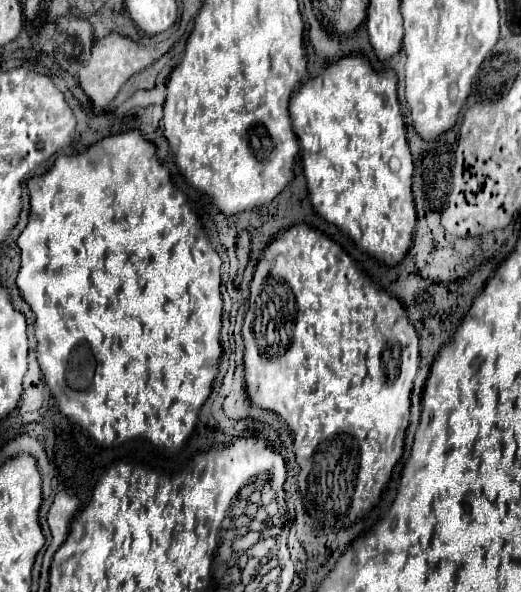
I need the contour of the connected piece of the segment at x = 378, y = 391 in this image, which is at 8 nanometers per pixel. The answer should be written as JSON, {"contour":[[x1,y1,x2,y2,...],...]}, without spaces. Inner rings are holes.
{"contour":[[298,224,288,228,284,234,280,234,266,250,264,256,256,268,254,280,250,284,250,308,246,312,244,318,244,326,242,326,242,336,244,336,244,380,246,380,246,392,252,404,256,404,262,410,268,410,276,416,280,416,290,432,294,434,294,454,296,454,296,462,300,466,298,472,298,492,302,496,304,508,310,514,310,518,320,526,320,528,330,528,330,530,342,530,352,526,356,520,360,520,362,516,366,516,366,512,370,512,378,500,382,490,386,488,386,484,390,482,392,476,392,468,396,466,396,462,400,460,402,452,404,452,404,434,406,428,410,424,410,394,412,394,412,424,408,428,408,436,406,436,406,452,410,452,410,444,414,438,414,432,418,428,418,418,420,418,420,396,422,396,422,388,424,382,430,374,430,366,434,362,434,358,438,356,440,348,452,338,454,330,458,328,458,322,450,322,450,318,446,318,446,310,442,310,442,314,430,314,430,310,414,310,414,314,406,314,406,310,402,308,402,304,392,298,388,292,378,290,354,264,354,260,328,236,320,234,318,230,308,228,306,224],[410,318,414,318,418,334,420,334,420,370,418,370,418,334,414,330,414,326,410,326]]}

